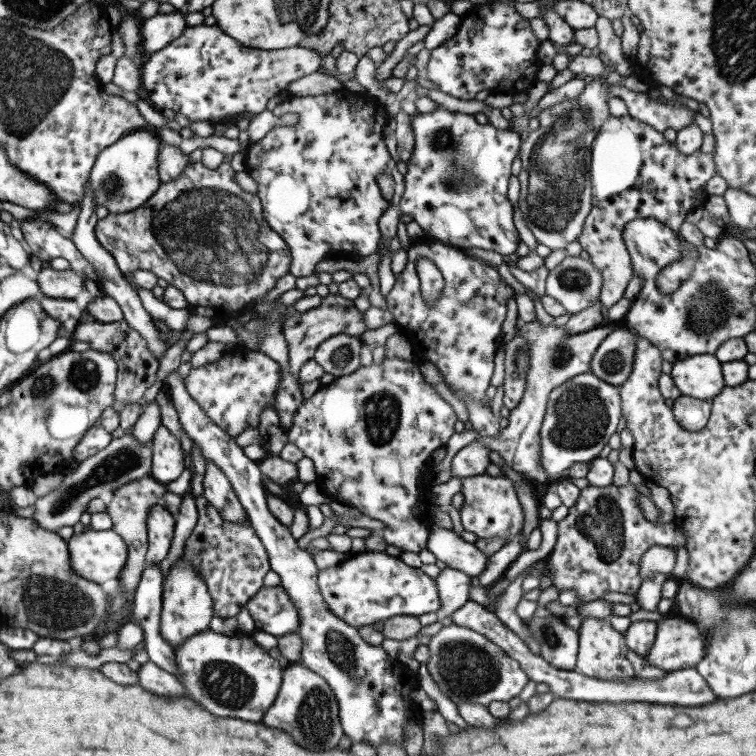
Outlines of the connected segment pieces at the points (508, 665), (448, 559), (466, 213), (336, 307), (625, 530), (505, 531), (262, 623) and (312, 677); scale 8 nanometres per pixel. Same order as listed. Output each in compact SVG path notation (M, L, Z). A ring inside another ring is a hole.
M449 624L442 626L437 634L430 636L426 645L429 658L426 672L435 681L441 693L453 704L468 702L487 706L491 701L505 701L517 696L528 681L517 660L503 652L481 633L465 626Z
M428 522L428 536L425 549L429 550L437 560L445 563L447 568L461 570L469 576L477 576L487 563L487 556L477 550L471 543L464 542L451 529L439 528L437 524Z
M436 106L431 112L418 112L408 116L413 133L411 158L406 160L403 175L404 192L397 206L401 214L411 214L428 240L461 249L482 248L505 257L517 248L520 242L512 221L512 204L506 197L509 168L520 147L519 132L497 130L488 122L479 124L473 114L453 113Z
M329 293L327 296L321 297L321 303L317 307L301 313L297 311L291 313L282 323L282 333L288 350L287 365L289 365L291 375L301 386L301 380L297 376L299 367L313 358L318 344L321 344L329 336L335 336L336 334L347 334L347 336L358 338L367 329L365 323L363 323L363 313L355 308L352 300L343 298L338 294Z
M632 483L623 486L587 486L579 491L567 515L557 522L556 542L548 554L553 568L551 586L557 592L573 590L577 601L572 605L600 599L607 591L635 596L639 588L639 560L649 546L685 546L686 537L673 521L669 524L648 522L637 505L639 492Z
M485 473L471 475L461 479L463 504L459 509L463 531L471 532L476 539L502 539L510 542L521 530L524 522L523 509L517 499L512 482L502 474L492 477Z
M280 584L261 587L244 606L253 619L254 631L267 632L276 637L297 633L297 607Z
M299 663L289 664L282 670L282 680L275 700L263 713L261 722L267 728L279 728L287 732L295 744L317 752L335 748L339 738L344 735L338 718L338 704L331 688L325 680Z

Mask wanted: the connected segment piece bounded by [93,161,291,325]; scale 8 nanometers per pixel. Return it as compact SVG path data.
M201 161L188 163L183 168L183 172L175 180L161 183L157 191L141 204L141 206L135 208L135 210L117 214L107 213L104 218L97 219L97 223L93 227L93 234L95 234L97 242L113 256L113 260L115 260L115 264L117 264L117 268L119 268L121 274L130 274L134 270L148 270L155 274L155 276L158 276L158 278L163 278L169 286L175 287L182 292L189 312L209 317L215 325L223 324L232 318L236 318L246 309L250 309L254 306L258 298L261 299L267 291L275 286L278 278L289 273L291 256L287 245L283 242L281 236L273 232L265 222L259 198L256 195L248 194L239 189L239 186L235 182L235 171L228 162L222 162L217 168L212 170L203 166Z

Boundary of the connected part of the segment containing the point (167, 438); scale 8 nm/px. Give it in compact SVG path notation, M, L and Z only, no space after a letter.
M161 424L151 440L152 458L149 476L161 484L169 484L179 477L188 466L188 457L183 455L180 442Z

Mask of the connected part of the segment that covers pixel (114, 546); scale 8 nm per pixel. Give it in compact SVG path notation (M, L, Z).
M85 528L81 534L73 534L66 541L66 545L71 569L79 577L98 585L105 582L105 580L111 580L111 578L117 579L121 568L125 566L125 560L127 560L125 541L113 532L112 529L95 531Z

